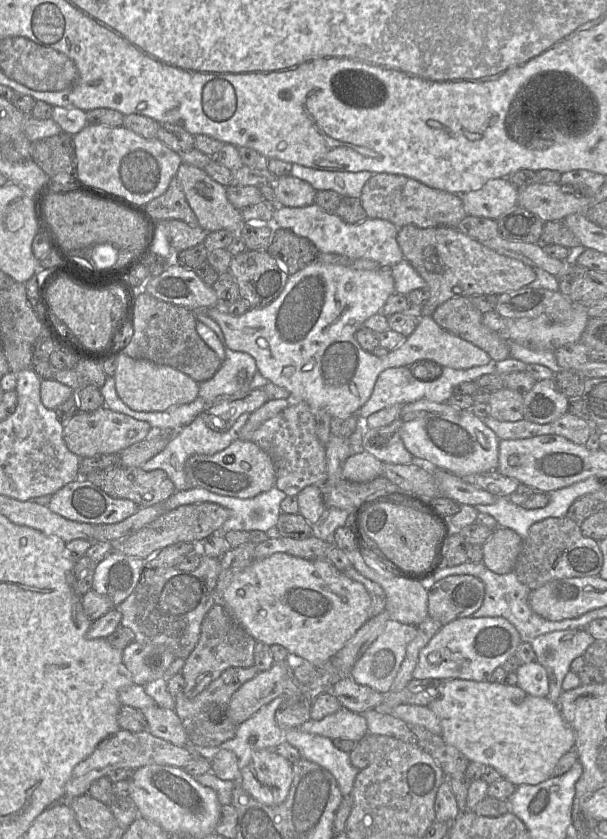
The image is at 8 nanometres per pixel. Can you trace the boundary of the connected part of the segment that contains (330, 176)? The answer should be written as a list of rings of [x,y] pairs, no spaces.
[[[291,164],[291,176],[308,182],[316,191],[333,190],[342,197],[360,198],[365,183],[374,175],[370,171],[325,171]]]

